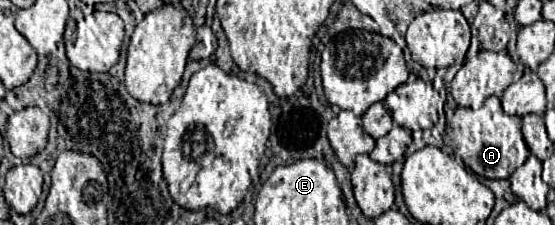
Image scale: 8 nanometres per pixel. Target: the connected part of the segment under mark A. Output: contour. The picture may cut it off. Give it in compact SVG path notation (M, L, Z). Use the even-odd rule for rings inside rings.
M489 96L479 110L457 108L446 134L447 143L455 148L455 154L465 166L485 178L509 178L531 154L522 135L521 118L507 116L497 96Z

